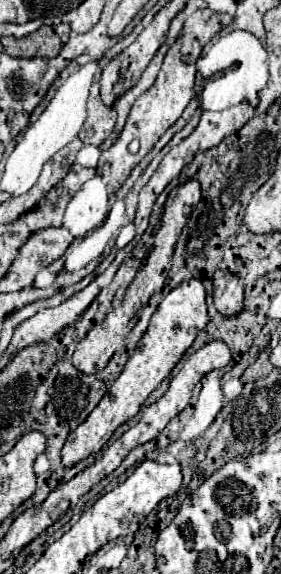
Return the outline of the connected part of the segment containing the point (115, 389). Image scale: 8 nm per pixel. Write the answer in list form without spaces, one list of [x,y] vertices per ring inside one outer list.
[[[192,278],[176,286],[152,314],[146,334],[138,342],[134,354],[128,358],[118,380],[110,386],[110,390],[104,394],[100,404],[88,414],[88,418],[72,434],[68,434],[66,444],[62,448],[62,464],[66,468],[72,468],[90,454],[100,452],[102,446],[112,438],[116,428],[132,420],[138,414],[144,400],[172,372],[176,362],[182,358],[182,354],[192,346],[194,338],[198,336],[198,326],[206,326],[208,322],[210,318],[206,312],[206,296],[202,282]]]

